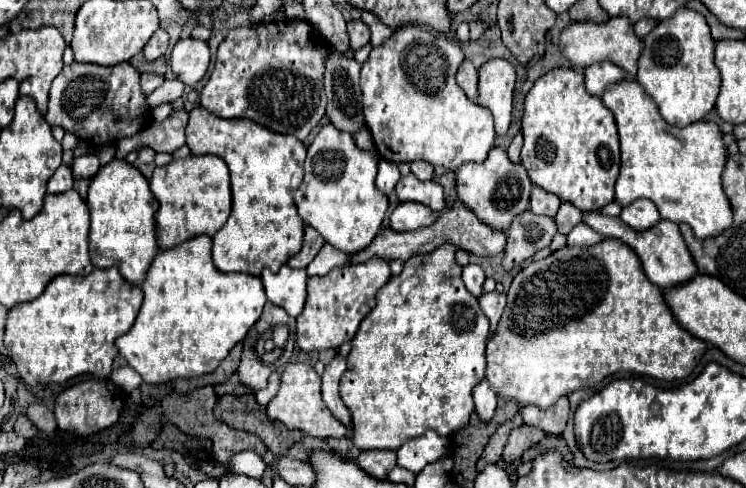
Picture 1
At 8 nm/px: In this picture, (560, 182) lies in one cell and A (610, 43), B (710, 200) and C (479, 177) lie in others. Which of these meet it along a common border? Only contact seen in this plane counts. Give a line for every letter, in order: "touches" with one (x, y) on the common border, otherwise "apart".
A: touches (576, 68)
B: touches (619, 143)
C: touches (527, 172)

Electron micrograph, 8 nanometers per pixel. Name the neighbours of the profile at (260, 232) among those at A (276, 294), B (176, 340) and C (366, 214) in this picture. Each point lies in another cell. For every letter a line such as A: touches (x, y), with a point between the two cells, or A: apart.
A: touches (271, 269)
B: touches (225, 271)
C: touches (297, 187)

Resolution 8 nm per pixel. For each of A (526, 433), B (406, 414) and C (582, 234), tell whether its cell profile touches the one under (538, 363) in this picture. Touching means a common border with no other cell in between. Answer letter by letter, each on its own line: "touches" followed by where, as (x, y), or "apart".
A: apart
B: touches (485, 357)
C: touches (585, 246)

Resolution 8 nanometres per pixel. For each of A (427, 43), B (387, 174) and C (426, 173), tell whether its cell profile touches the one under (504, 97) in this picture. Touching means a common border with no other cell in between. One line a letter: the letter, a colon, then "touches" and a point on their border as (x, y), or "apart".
A: touches (491, 114)
B: apart
C: apart

